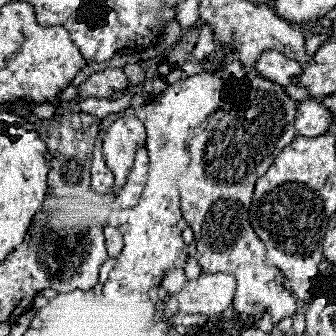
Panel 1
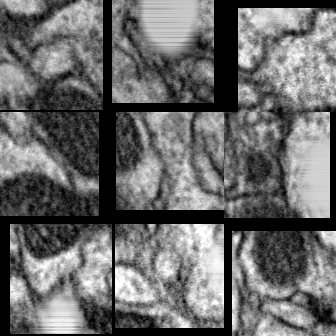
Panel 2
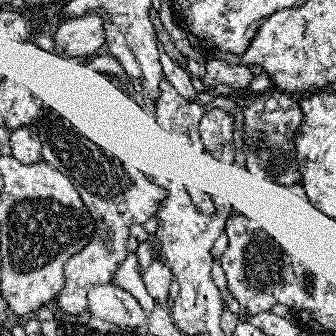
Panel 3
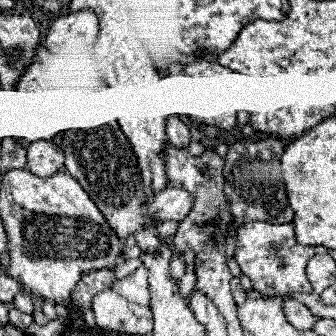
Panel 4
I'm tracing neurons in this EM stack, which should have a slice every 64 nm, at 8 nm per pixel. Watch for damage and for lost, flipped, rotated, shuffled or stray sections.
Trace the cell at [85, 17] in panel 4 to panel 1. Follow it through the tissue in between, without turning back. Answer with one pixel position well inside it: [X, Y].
[271, 65]

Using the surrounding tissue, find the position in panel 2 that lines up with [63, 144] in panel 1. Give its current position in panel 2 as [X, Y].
[265, 138]

